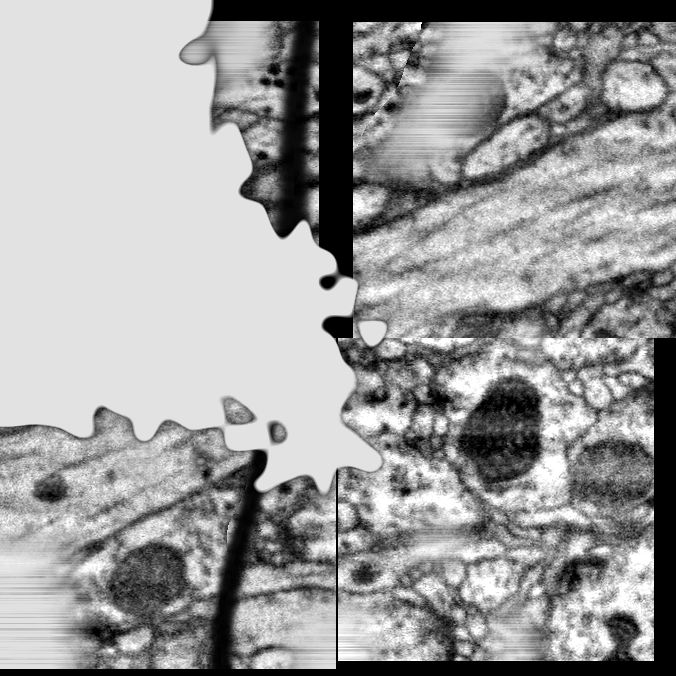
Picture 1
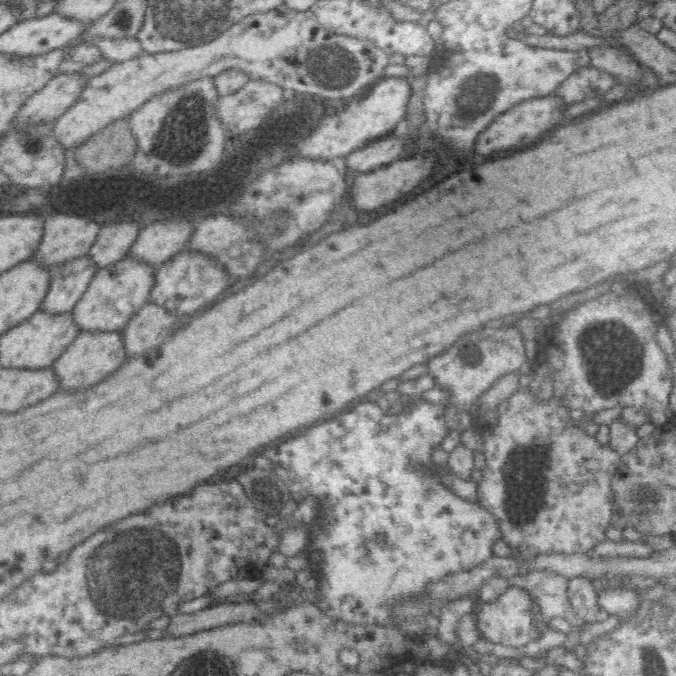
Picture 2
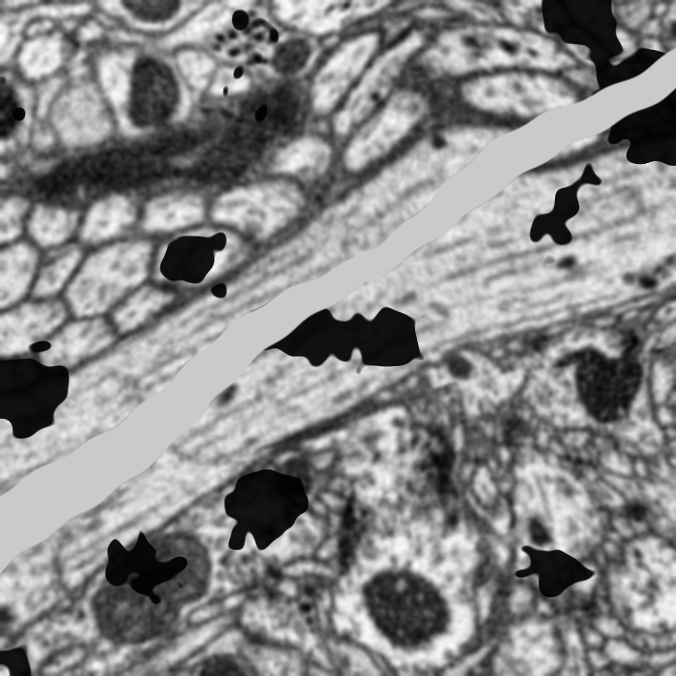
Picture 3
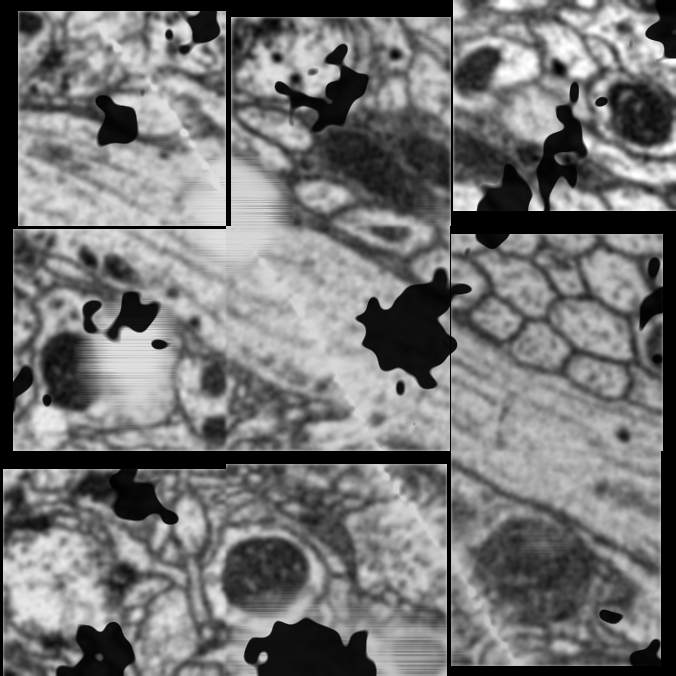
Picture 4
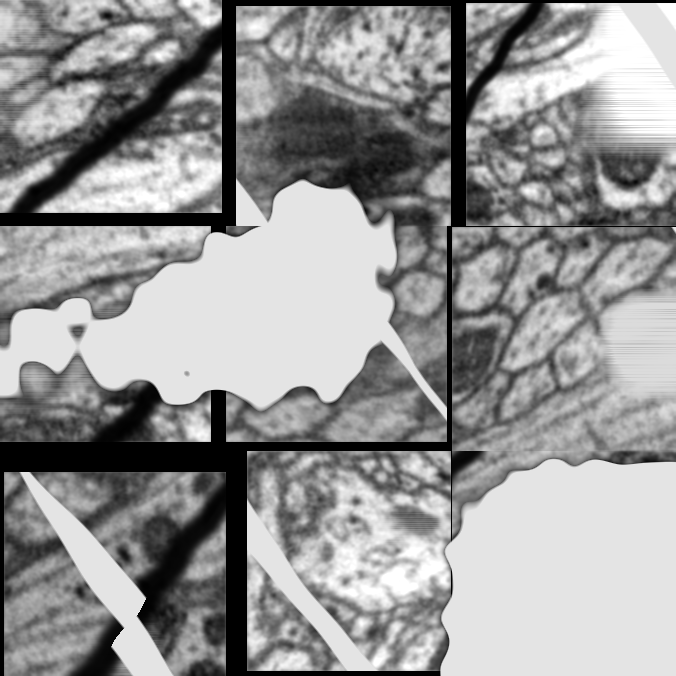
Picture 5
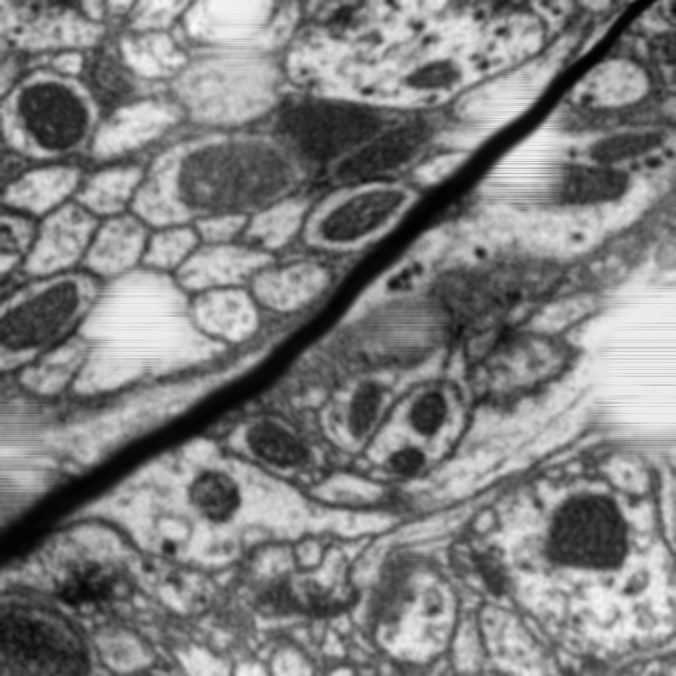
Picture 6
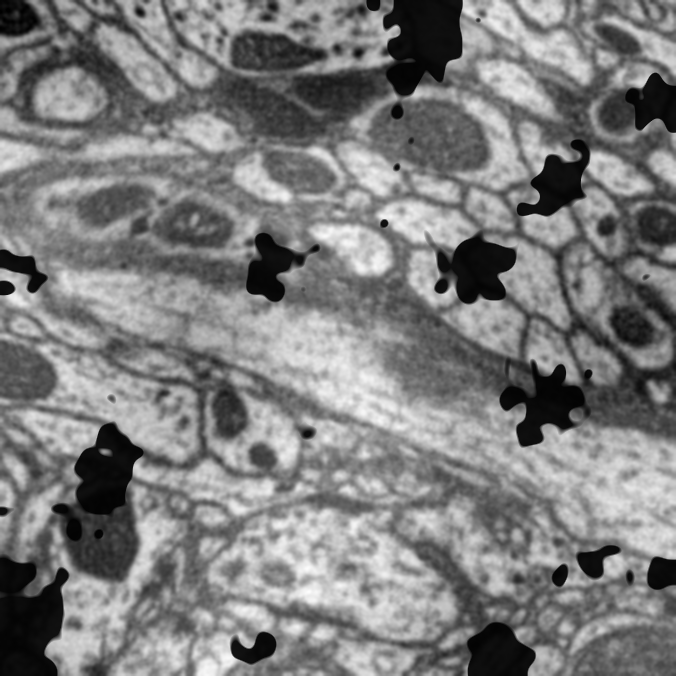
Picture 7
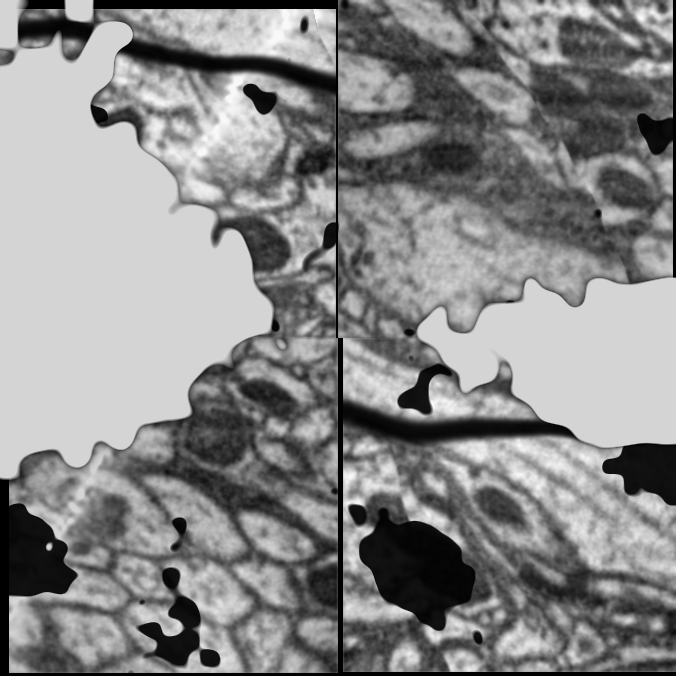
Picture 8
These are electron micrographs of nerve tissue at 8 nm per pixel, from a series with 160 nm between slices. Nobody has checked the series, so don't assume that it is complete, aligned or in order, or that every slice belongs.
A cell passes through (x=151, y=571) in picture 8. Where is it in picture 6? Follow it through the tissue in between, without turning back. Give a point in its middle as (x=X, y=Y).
(x=165, y=251)

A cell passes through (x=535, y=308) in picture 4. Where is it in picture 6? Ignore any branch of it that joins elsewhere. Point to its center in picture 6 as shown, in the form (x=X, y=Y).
(x=232, y=265)

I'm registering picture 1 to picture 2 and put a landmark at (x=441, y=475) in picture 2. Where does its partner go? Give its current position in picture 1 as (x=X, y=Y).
(x=405, y=446)

